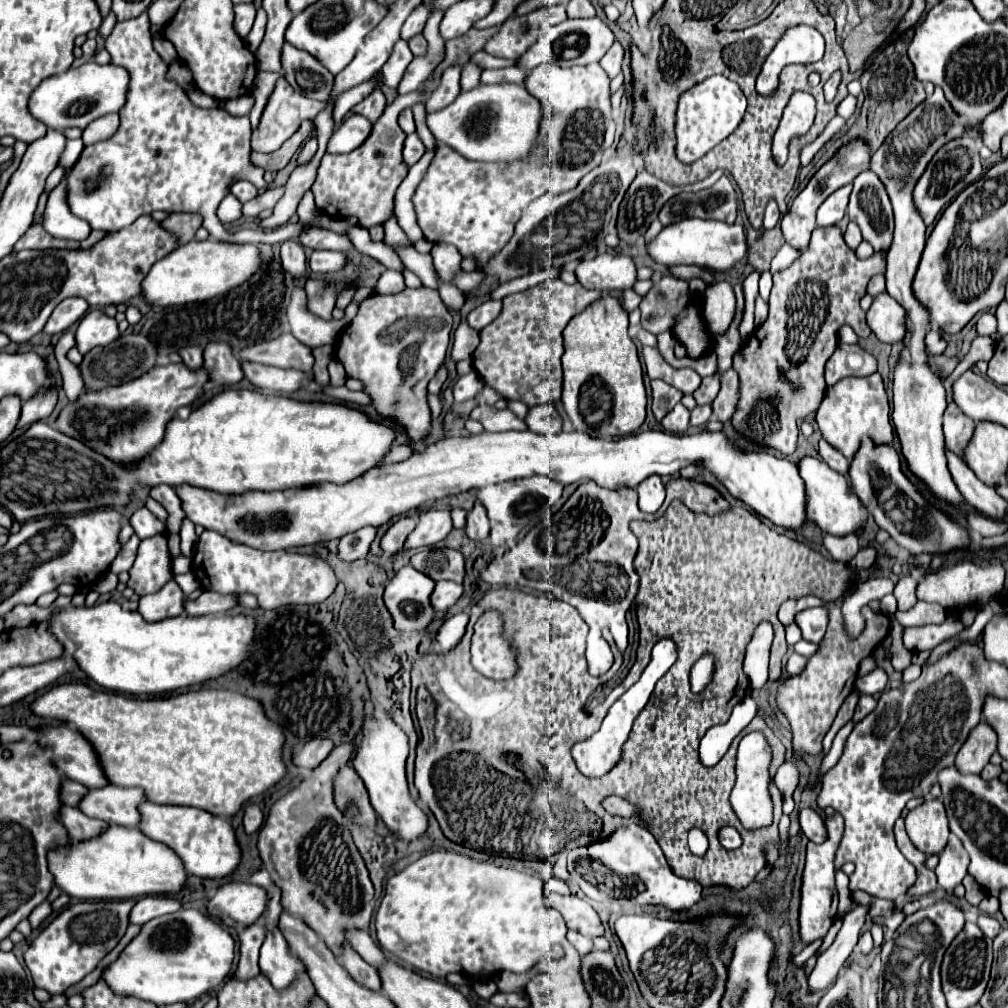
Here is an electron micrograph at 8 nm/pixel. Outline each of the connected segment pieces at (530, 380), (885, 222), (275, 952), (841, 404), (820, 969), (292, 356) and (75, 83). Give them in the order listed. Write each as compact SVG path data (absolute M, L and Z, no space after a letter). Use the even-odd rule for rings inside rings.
M559 278L511 294L503 300L503 310L481 330L481 344L473 352L473 366L483 382L495 388L505 400L521 400L527 406L549 404L561 398L563 374L563 330L569 320L593 302L603 298L599 290L585 290L581 284L565 284Z
M865 170L855 178L847 216L859 224L863 240L875 250L889 250L893 240L893 210L885 186L873 170Z
M273 882L265 890L269 900L265 914L261 916L265 922L265 942L261 946L259 968L277 990L283 990L295 980L297 972L305 970L305 966L297 956L289 952L287 942L277 928L277 898L281 898L281 890Z
M875 372L865 378L843 378L829 390L815 416L821 436L837 448L847 460L853 460L861 440L871 438L875 444L893 444L893 424L889 418L889 402L881 376Z
M853 904L851 912L843 920L843 928L839 930L835 942L819 956L817 966L809 976L809 990L819 992L819 990L829 988L839 968L845 964L845 960L853 952L867 914L869 914L867 904Z
M281 334L271 342L261 342L241 348L237 356L241 362L269 364L277 368L297 368L297 370L313 368L311 348L301 344L293 334Z
M87 62L79 68L69 68L61 74L45 78L29 98L29 114L53 130L65 130L73 126L85 128L103 114L119 112L125 104L127 86L129 74L123 68L113 64L99 66L97 62Z

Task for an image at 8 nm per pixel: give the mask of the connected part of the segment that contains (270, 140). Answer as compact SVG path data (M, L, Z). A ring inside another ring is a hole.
M281 74L281 78L277 80L275 84L275 90L271 92L269 100L267 100L267 106L261 114L261 120L259 120L259 126L253 130L253 138L251 138L251 148L253 152L263 152L263 154L271 154L275 150L279 150L283 146L285 140L289 140L301 126L301 122L305 118L315 118L319 114L319 110L323 108L325 104L321 102L315 102L315 100L309 100L305 98L303 94L297 94L297 90L293 90L289 86L289 82L285 82L285 76Z

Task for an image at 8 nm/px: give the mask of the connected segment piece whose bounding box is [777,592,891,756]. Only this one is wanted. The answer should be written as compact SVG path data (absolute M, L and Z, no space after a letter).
M844 593L837 600L831 600L831 602L823 602L823 600L813 595L799 599L789 599L780 606L778 611L778 618L783 624L793 622L793 616L797 612L810 607L821 606L821 608L827 610L827 616L829 616L827 632L825 632L825 638L819 642L817 654L813 654L813 658L809 658L809 662L807 662L807 666L801 674L789 676L787 680L779 682L779 686L777 686L777 708L783 712L783 716L791 724L795 756L819 754L821 752L823 736L827 734L839 706L843 704L843 700L855 688L859 662L875 650L875 646L887 636L887 632L891 628L889 616L877 614L869 606L865 606L863 616L867 620L867 628L863 630L863 634L857 640L847 640L845 634L843 634L843 618L841 618Z

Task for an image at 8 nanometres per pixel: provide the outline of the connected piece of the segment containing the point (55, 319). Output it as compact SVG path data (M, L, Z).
M65 298L51 314L49 322L45 324L45 332L47 334L57 334L57 332L65 332L69 326L73 326L83 312L75 312L71 306L87 306L87 302L83 298Z

